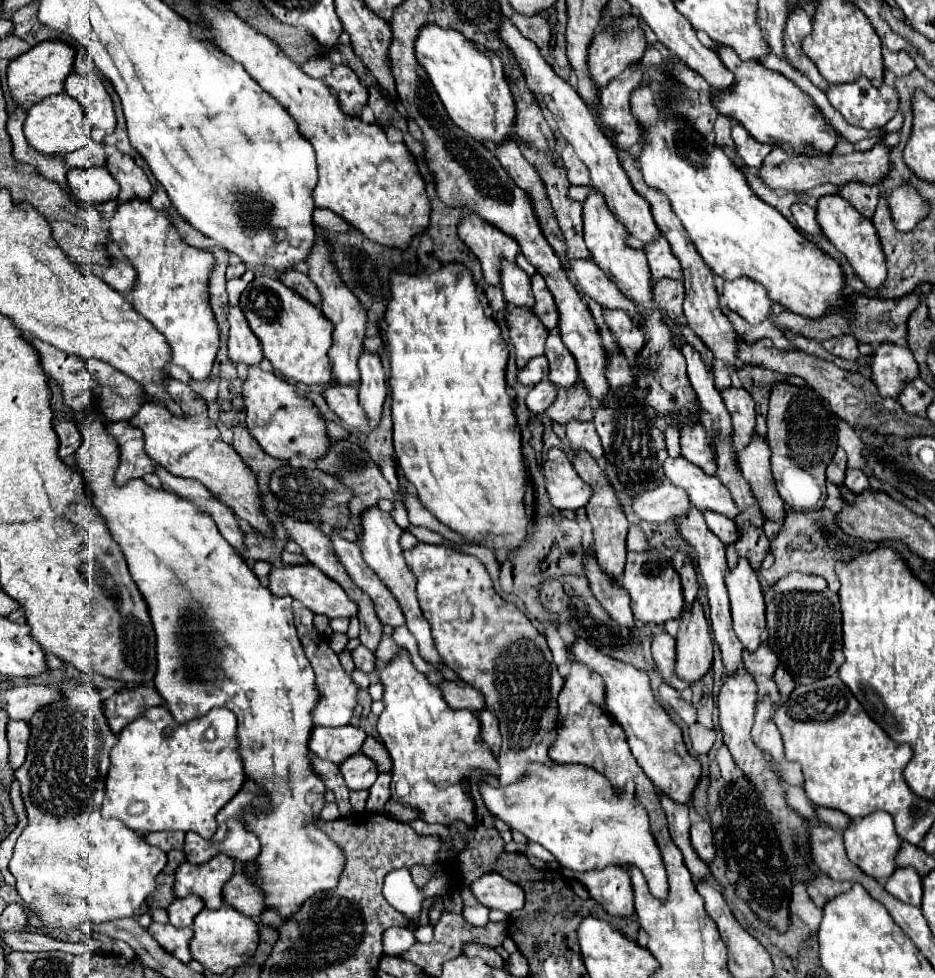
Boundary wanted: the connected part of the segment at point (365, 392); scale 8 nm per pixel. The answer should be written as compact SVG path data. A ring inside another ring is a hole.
M363 349L359 357L359 371L361 371L361 385L359 385L359 401L363 403L371 425L375 427L381 417L383 399L387 395L385 387L385 371L377 353Z

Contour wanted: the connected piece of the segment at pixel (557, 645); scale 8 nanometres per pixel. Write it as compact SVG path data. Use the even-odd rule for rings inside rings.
M548 623L544 632L544 636L551 650L553 662L557 666L565 664L568 661L567 646L560 637L558 630L551 623Z

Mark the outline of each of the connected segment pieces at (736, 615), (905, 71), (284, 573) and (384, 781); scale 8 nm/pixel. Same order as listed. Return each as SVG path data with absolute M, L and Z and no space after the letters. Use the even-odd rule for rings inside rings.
M739 557L735 569L725 571L727 593L731 599L733 629L747 651L755 651L765 629L765 601L757 573L745 557Z
M901 51L901 53L899 53L899 61L897 61L897 65L893 67L893 71L895 71L897 75L909 75L913 69L915 69L915 61L911 59L911 55L909 55L907 51Z
M309 563L285 565L285 567L271 569L271 573L269 573L269 591L275 597L291 595L293 599L297 599L307 609L311 609L313 613L319 613L319 615L327 615L327 617L329 615L331 617L335 617L335 615L343 615L343 617L357 615L357 605L347 597L343 587L339 583L335 583L333 579L329 579L327 575L323 575L315 565L309 565Z
M379 773L377 781L369 789L369 799L367 799L369 813L383 813L385 803L391 799L389 797L389 783L391 783L391 773Z

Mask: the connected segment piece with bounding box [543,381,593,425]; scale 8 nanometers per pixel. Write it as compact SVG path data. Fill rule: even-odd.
M577 381L575 391L559 389L557 399L543 415L549 417L553 423L567 425L569 421L591 421L593 409L587 395L583 395L583 387L579 387L579 381Z

